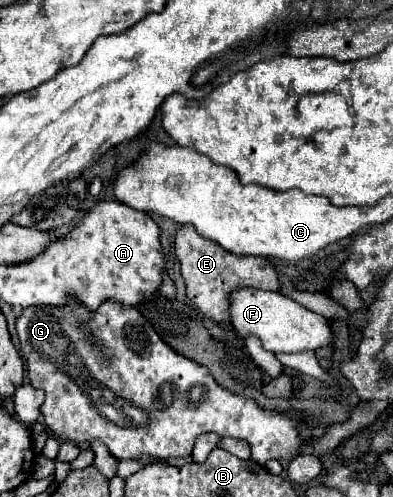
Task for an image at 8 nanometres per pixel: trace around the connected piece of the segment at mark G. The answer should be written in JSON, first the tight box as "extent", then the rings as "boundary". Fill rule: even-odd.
{"extent":[16,300,302,466],"boundary":[[[70,300],[62,308],[32,306],[22,310],[22,316],[16,320],[16,330],[20,338],[20,352],[28,366],[28,380],[34,388],[42,388],[46,392],[42,402],[44,424],[58,440],[82,444],[98,438],[108,446],[116,460],[136,460],[140,454],[160,458],[188,456],[192,454],[198,434],[216,432],[218,436],[246,440],[252,448],[252,460],[258,464],[276,458],[286,466],[294,456],[298,456],[302,440],[296,430],[296,420],[290,420],[280,412],[262,410],[254,400],[236,396],[218,386],[208,368],[176,354],[160,340],[152,326],[144,326],[144,316],[134,308],[124,308],[114,300],[100,304],[100,310],[96,312],[86,310],[76,300]],[[118,400],[142,408],[148,414],[146,426],[122,426],[126,422],[118,414]]]}

